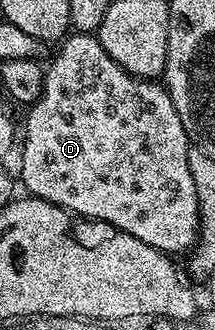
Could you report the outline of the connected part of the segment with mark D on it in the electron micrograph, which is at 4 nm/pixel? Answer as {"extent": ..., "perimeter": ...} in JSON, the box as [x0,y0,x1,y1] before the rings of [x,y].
{"extent":[17,33,199,256],"perimeter":[[[72,33],[62,39],[59,51],[51,63],[46,63],[43,72],[43,91],[36,102],[30,103],[27,114],[27,135],[22,135],[23,159],[19,162],[17,178],[28,195],[32,198],[44,198],[49,204],[57,204],[61,208],[79,215],[81,218],[92,218],[98,222],[113,224],[113,228],[121,228],[121,232],[129,232],[129,236],[137,236],[137,240],[145,240],[153,248],[162,250],[168,256],[186,255],[194,247],[199,237],[199,201],[197,186],[193,180],[193,172],[189,168],[189,151],[193,143],[185,132],[185,124],[181,124],[181,116],[177,116],[177,108],[173,108],[173,100],[169,96],[166,85],[149,78],[134,78],[105,48],[101,48],[95,34]]]}

